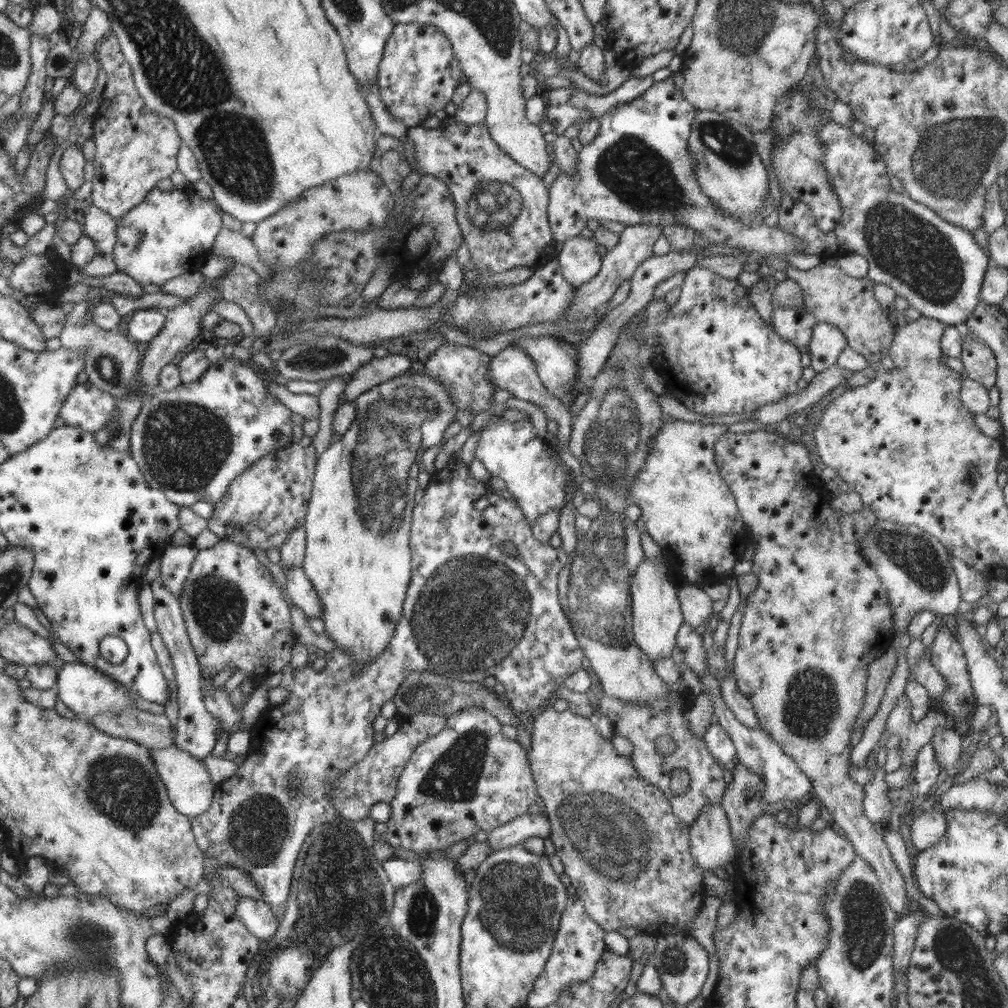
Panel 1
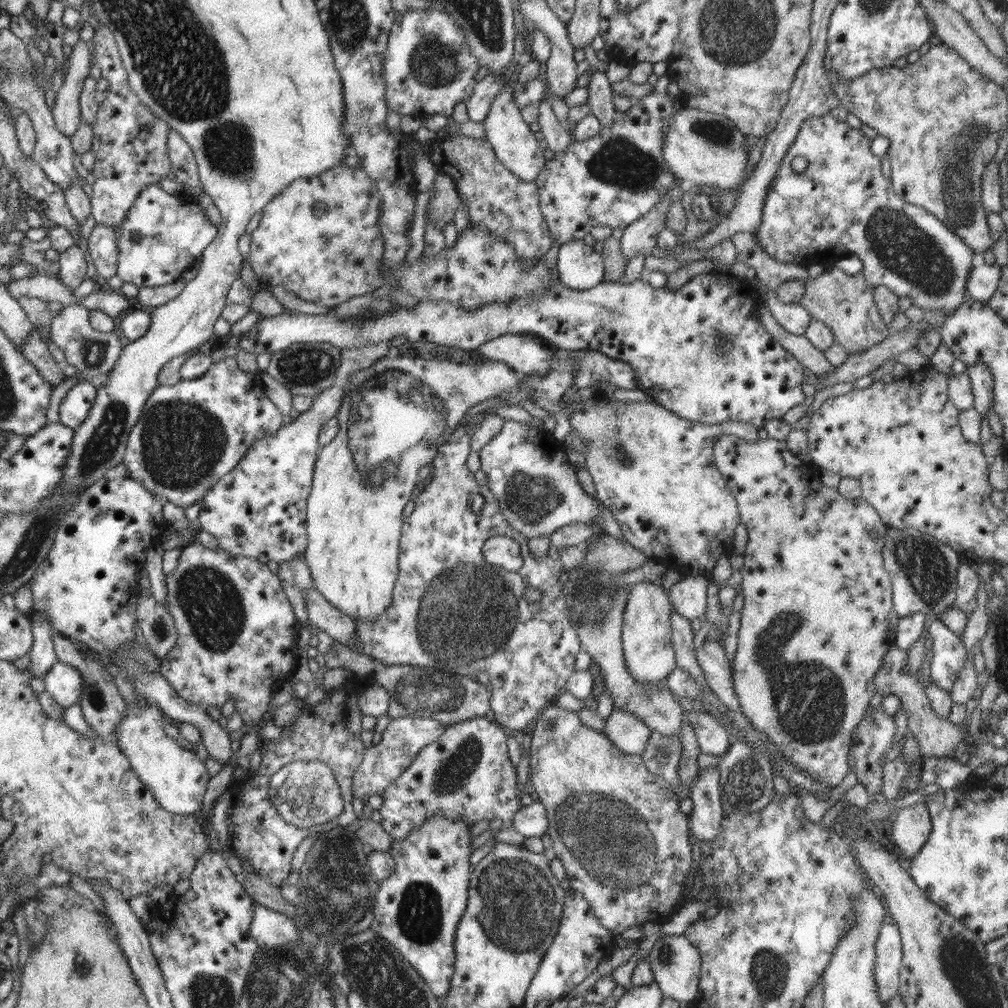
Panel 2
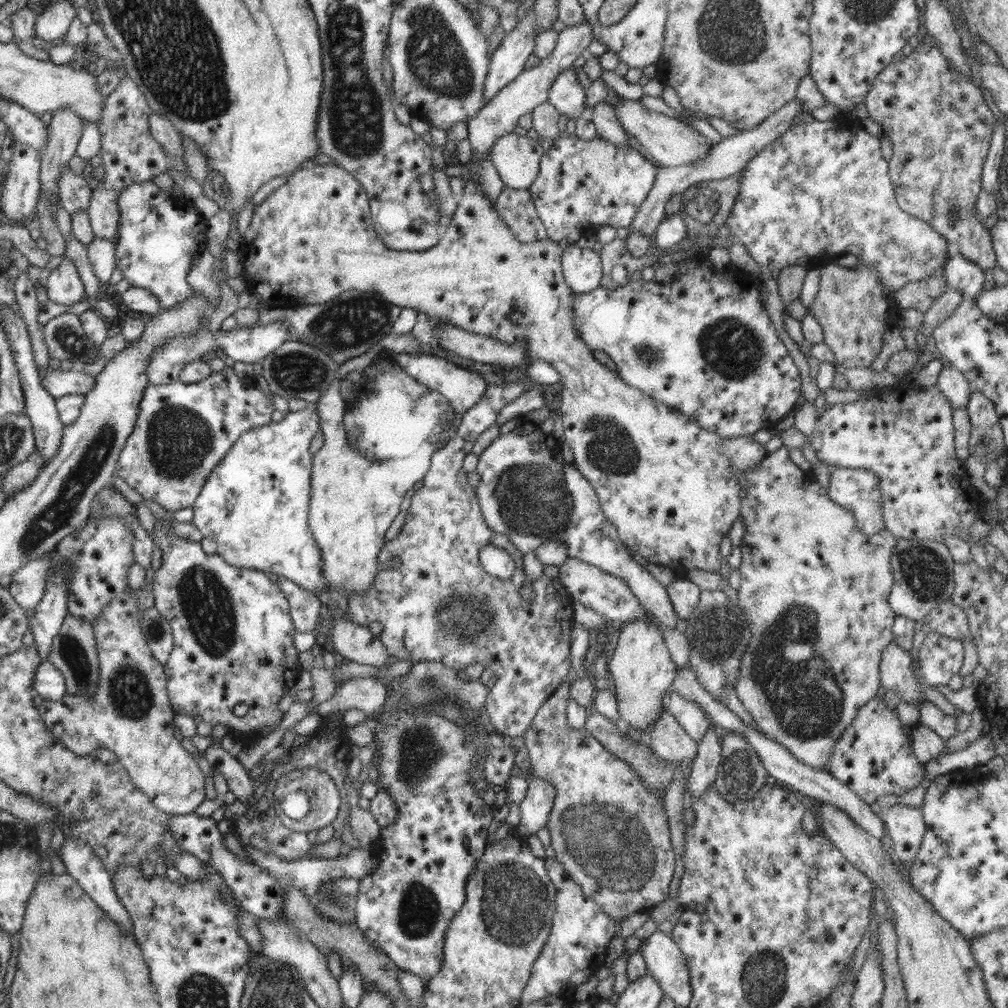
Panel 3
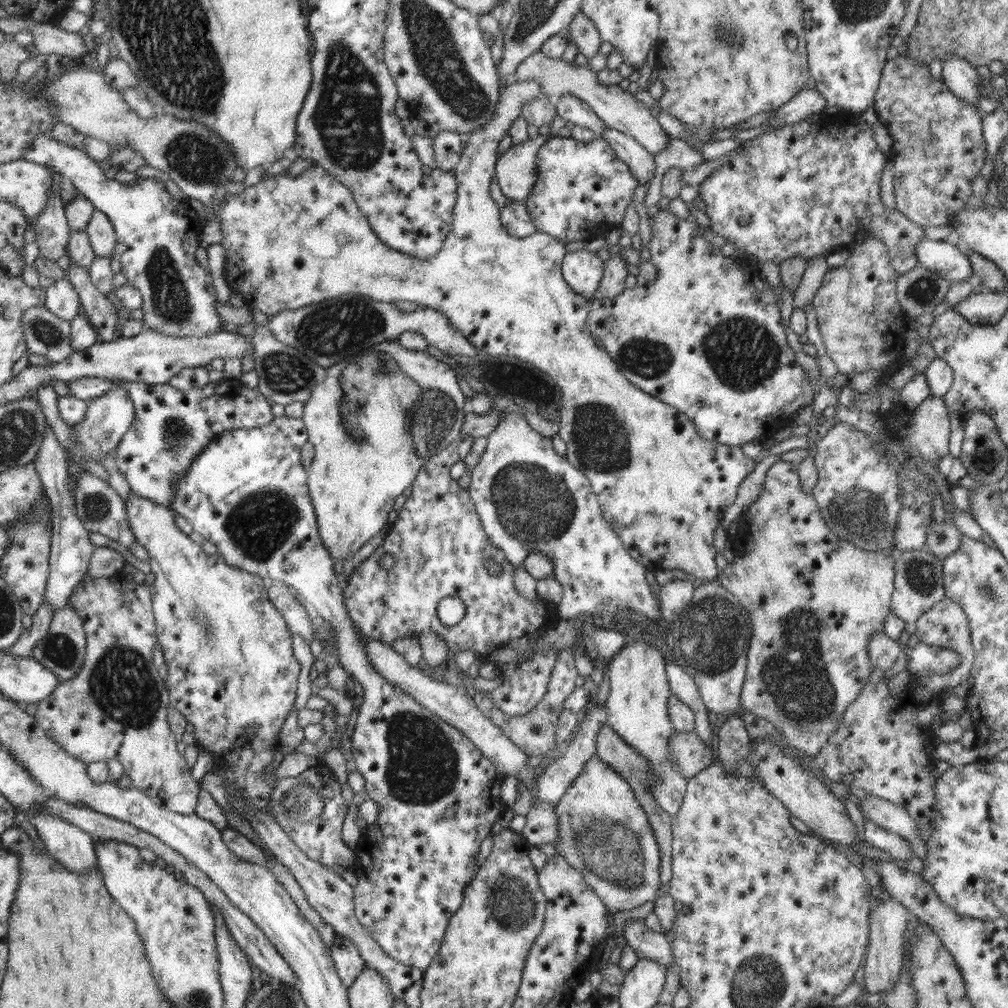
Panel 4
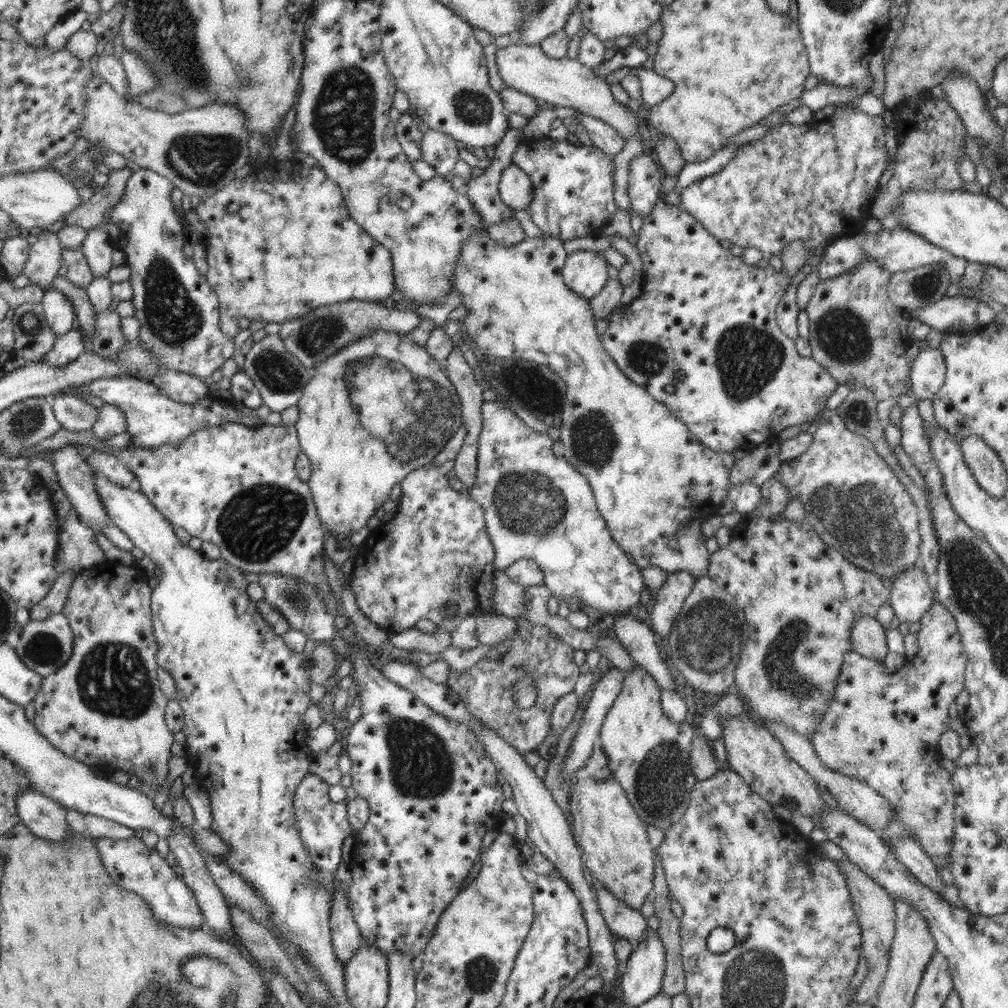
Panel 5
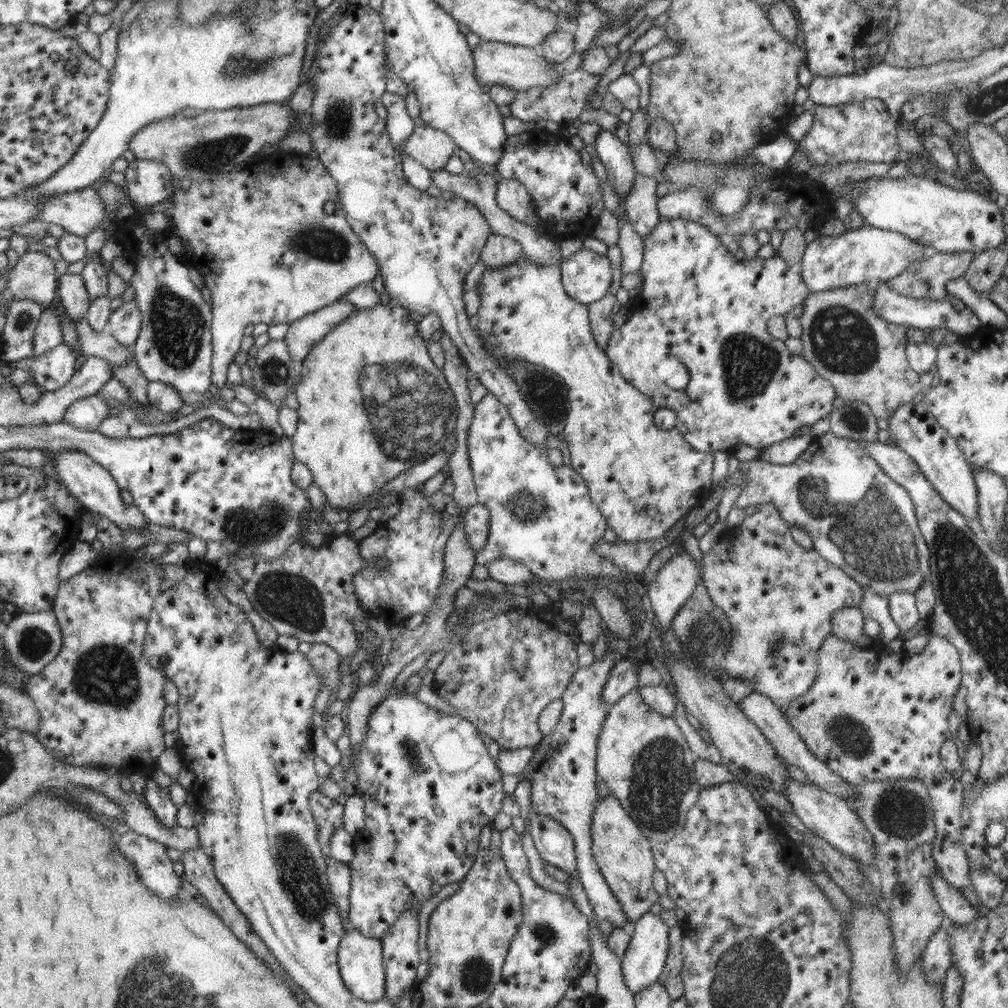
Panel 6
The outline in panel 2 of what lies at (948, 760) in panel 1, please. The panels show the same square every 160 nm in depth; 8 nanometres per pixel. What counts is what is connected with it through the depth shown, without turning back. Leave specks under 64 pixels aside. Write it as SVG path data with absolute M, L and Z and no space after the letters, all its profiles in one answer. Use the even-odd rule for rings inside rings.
M892 646L882 659L880 668L875 676L875 689L877 694L896 695L901 702L901 709L904 710L907 718L907 730L916 737L920 747L920 754L926 757L948 757L952 755L958 742L965 739L967 733L963 723L959 725L940 718L931 707L929 698L926 696L923 678L919 675L909 673L908 653L901 648Z

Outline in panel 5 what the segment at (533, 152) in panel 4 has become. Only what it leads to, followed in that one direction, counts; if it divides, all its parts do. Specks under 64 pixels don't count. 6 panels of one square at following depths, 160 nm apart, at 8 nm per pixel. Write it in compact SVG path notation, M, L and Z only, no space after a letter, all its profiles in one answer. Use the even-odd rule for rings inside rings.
M510 164L501 174L499 195L506 206L516 210L527 210L534 198L532 181L522 169Z

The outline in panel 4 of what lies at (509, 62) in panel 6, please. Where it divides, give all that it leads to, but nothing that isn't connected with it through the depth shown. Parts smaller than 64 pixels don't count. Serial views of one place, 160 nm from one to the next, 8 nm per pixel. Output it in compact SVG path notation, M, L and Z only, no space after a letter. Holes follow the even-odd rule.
M538 51L524 59L517 67L514 81L536 81L536 83L540 83L542 93L552 100L560 98L563 94L573 94L578 100L585 102L606 126L631 136L650 154L660 154L668 146L670 139L667 136L669 134L664 133L657 117L652 117L644 103L628 91L622 90L618 85L600 86L597 73L587 66L549 58Z

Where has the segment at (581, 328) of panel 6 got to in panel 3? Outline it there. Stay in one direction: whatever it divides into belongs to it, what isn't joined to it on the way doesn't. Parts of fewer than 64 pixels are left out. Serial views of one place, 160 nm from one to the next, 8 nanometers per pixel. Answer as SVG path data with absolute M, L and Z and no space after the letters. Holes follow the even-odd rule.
M586 18L580 25L566 27L559 32L557 46L547 58L542 59L533 69L523 71L516 80L512 80L508 86L504 86L499 93L496 93L474 115L474 118L467 122L467 134L473 151L472 159L490 154L490 149L494 147L498 138L512 132L520 117L531 113L536 106L544 104L548 100L550 88L556 77L562 71L570 69L574 60L585 55L593 40L592 25ZM306 161L303 166L290 173L290 177L288 177L288 181L285 184L274 190L262 204L254 209L250 225L242 237L240 246L243 285L250 294L257 296L259 304L264 307L283 303L296 306L322 304L330 299L336 299L338 295L346 291L373 291L402 309L407 306L418 313L424 312L431 318L442 318L444 321L452 323L455 327L462 327L462 330L495 338L502 344L518 344L524 340L530 361L537 358L547 362L560 375L559 382L563 386L562 401L560 402L563 436L574 453L573 463L575 468L588 479L590 486L594 488L599 506L602 508L606 519L617 529L618 538L621 542L628 546L628 550L630 549L630 551L640 554L649 564L652 563L662 568L670 567L674 569L674 573L680 575L681 573L684 575L689 569L719 572L721 568L720 542L722 542L724 536L729 534L734 522L740 518L740 483L737 470L749 470L751 466L762 462L762 459L768 454L765 445L754 441L752 434L740 437L722 437L715 432L704 430L688 415L682 414L680 411L657 401L654 397L644 394L641 390L635 389L614 374L606 365L597 361L592 355L593 351L579 337L573 325L573 291L567 286L567 282L563 277L563 268L561 267L563 250L558 243L548 237L536 242L529 242L529 244L520 242L500 218L494 202L484 197L484 193L480 190L480 187L478 188L474 184L472 179L467 179L467 177L464 179L465 185L463 192L458 195L454 218L452 218L446 230L441 232L438 244L424 251L397 251L388 248L377 235L371 219L368 195L356 178L335 163L320 164Z

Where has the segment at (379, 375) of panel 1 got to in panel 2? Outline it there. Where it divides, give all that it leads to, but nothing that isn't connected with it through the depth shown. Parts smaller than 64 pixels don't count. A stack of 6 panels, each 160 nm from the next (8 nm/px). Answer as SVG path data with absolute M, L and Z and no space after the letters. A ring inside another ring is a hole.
M345 383L333 384L313 399L313 405L290 423L284 423L276 434L256 439L248 452L228 474L222 475L216 486L208 491L200 504L199 530L216 537L217 546L234 557L252 558L262 564L276 562L278 565L304 555L308 544L306 520L307 500L313 483L313 470L321 451L320 429L327 420L339 416L340 405L345 395Z

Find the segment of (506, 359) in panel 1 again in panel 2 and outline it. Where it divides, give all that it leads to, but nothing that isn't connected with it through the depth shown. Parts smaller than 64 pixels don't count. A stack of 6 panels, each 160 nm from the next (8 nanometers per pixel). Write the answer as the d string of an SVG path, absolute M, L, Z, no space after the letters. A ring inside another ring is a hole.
M382 357L382 362L375 362L367 369L360 369L353 372L345 383L345 395L340 405L340 424L336 436L326 445L321 447L315 467L313 470L313 483L307 500L307 538L308 544L306 552L304 552L307 566L309 567L314 588L323 594L324 598L328 599L338 610L347 614L352 622L374 622L377 618L391 605L393 588L396 582L397 574L400 573L400 542L402 538L402 524L404 524L404 508L414 487L420 481L418 471L422 466L431 462L436 456L436 448L426 444L436 440L437 446L445 443L449 436L453 433L457 424L461 422L467 410L472 406L484 402L484 400L492 399L502 393L517 391L523 382L514 375L513 368L505 362L499 360L491 360L482 358L482 364L464 364L448 362L447 360L429 359L426 360L420 357L401 357L385 358Z

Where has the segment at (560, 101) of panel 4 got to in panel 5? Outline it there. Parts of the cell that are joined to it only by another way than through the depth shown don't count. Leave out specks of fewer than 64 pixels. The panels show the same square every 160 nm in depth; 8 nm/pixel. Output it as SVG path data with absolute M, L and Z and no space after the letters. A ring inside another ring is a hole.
M575 111L574 119L589 132L592 145L604 151L606 155L613 158L624 148L626 141L623 136L603 120L584 114L581 111Z

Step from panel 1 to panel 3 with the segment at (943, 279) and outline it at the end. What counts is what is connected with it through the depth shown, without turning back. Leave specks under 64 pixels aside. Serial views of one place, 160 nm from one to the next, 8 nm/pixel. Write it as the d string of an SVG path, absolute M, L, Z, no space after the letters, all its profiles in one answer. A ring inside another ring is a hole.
M802 112L793 119L791 127L775 138L768 146L764 146L756 158L752 158L741 171L740 190L738 198L734 201L731 213L725 226L730 229L736 242L743 244L748 254L760 265L762 270L777 273L787 266L803 266L807 270L823 268L827 264L835 263L842 255L854 255L860 262L874 267L879 274L879 281L886 286L890 292L895 293L909 282L918 282L934 275L942 276L943 264L952 254L953 247L947 240L936 232L927 222L906 214L896 202L893 184L889 175L889 162L881 155L881 140L877 136L868 133L859 121L853 118L841 117L837 120L820 121L814 119L811 113Z

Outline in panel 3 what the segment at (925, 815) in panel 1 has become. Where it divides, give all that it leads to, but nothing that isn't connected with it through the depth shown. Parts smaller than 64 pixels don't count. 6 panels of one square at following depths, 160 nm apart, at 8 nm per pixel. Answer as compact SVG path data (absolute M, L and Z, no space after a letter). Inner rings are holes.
M894 804L877 814L888 829L893 856L898 862L912 862L920 850L926 823L920 807Z

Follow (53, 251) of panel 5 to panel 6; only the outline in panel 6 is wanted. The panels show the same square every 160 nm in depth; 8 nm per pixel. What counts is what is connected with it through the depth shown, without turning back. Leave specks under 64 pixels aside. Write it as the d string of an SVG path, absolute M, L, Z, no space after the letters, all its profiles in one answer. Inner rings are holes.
M24 253L11 269L6 290L11 300L33 300L44 307L56 296L58 273L46 253Z

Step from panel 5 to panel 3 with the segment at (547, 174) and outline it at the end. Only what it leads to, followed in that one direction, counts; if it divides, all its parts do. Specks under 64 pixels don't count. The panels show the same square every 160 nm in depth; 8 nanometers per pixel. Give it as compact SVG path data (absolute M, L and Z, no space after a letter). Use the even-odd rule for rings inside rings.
M562 134L555 139L552 148L540 158L537 177L527 188L532 195L532 202L538 216L545 226L547 237L556 243L567 240L570 244L578 244L582 234L588 234L588 232L594 234L592 230L596 230L598 226L612 226L616 229L630 228L640 205L652 188L658 167L652 165L652 161L646 160L629 144L618 147L599 136L584 141L575 134Z

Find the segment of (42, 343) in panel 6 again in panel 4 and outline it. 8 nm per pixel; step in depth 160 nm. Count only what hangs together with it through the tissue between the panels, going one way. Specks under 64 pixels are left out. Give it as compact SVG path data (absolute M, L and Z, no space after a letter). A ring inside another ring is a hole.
M65 278L45 284L45 307L62 320L71 320L82 313L79 296L72 282Z

